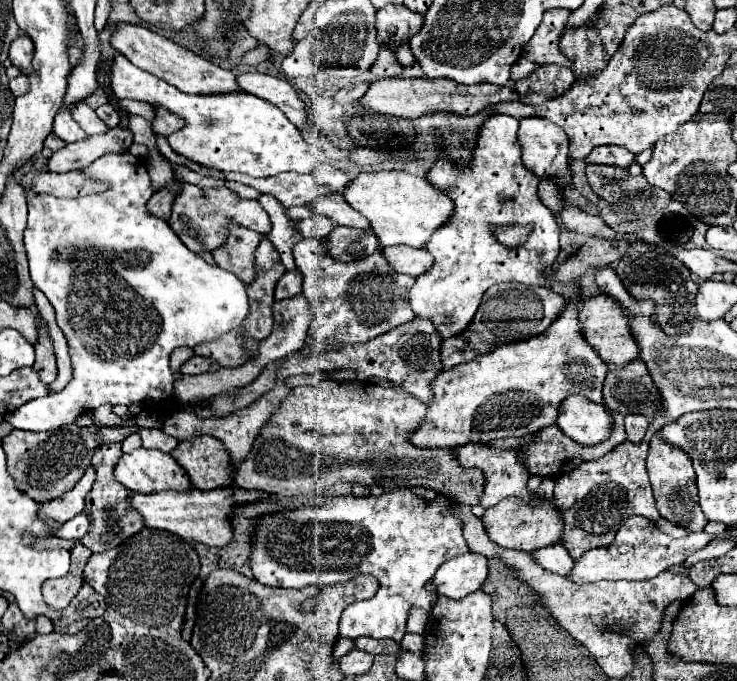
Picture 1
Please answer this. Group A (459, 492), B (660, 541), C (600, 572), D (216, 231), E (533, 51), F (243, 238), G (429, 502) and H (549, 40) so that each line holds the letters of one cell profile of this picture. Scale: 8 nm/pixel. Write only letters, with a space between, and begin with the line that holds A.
A
B C
D
E H
F
G

